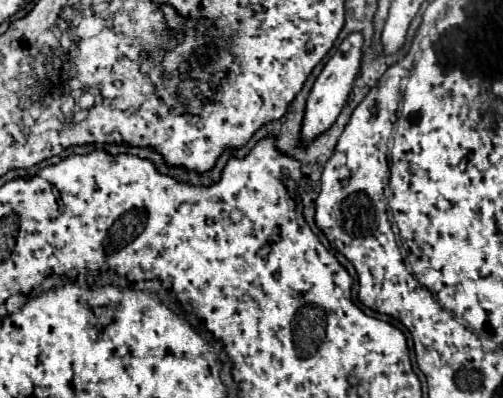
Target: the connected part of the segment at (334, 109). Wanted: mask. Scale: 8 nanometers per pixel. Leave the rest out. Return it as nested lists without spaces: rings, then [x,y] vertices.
[[[352,32],[350,36],[346,36],[342,40],[342,44],[338,46],[338,50],[334,52],[334,56],[322,68],[320,76],[316,78],[312,92],[308,96],[308,102],[306,102],[306,124],[302,126],[302,136],[306,136],[306,140],[310,140],[310,136],[318,136],[318,132],[324,132],[326,128],[330,128],[330,124],[334,124],[334,120],[338,118],[338,114],[340,114],[342,106],[346,104],[348,94],[354,86],[356,74],[360,70],[362,46],[364,46],[364,36],[360,32]]]

